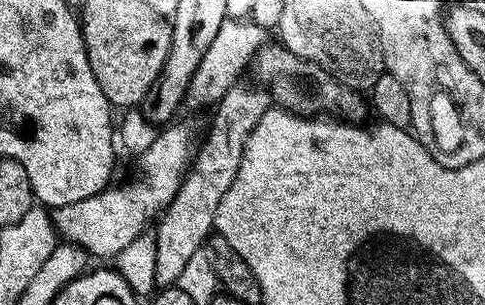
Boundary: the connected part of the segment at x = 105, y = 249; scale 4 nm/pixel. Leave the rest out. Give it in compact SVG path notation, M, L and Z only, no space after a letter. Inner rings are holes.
M162 128L159 132L156 132L154 137L150 138L147 151L138 154L134 158L133 179L129 180L124 187L107 187L103 192L91 196L90 199L83 199L77 203L67 204L54 210L51 216L58 236L64 242L81 246L92 258L116 258L133 241L138 240L144 234L142 231L146 227L147 222L151 220L151 223L155 218L158 218L174 201L174 197L178 193L181 181L193 157L195 141L193 145L192 131L173 128Z

